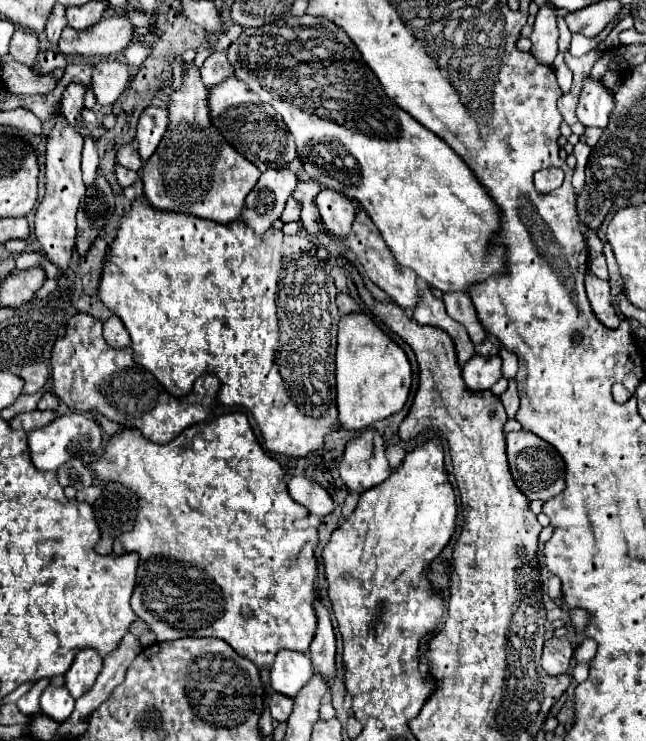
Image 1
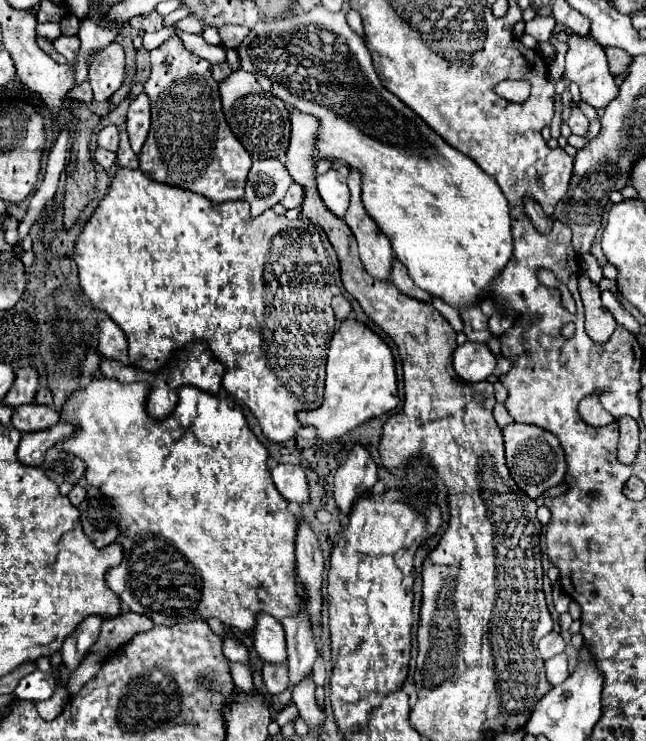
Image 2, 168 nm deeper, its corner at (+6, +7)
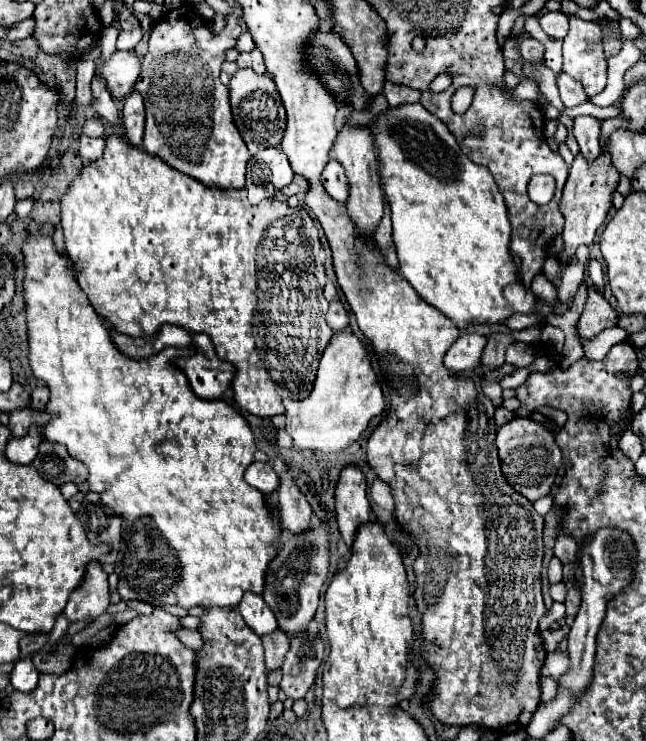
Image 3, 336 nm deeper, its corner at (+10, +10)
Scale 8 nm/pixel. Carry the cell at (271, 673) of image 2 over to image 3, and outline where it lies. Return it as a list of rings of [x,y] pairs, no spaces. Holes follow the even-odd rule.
[[[276,630],[274,634],[266,634],[262,638],[264,644],[264,664],[268,672],[280,670],[282,662],[284,662],[284,654],[290,648],[290,640],[282,630]]]

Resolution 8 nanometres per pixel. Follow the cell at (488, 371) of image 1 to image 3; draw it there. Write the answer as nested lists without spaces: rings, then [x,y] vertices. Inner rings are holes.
[[[464,334],[460,336],[444,356],[444,366],[452,372],[476,370],[480,366],[480,358],[486,346],[486,338],[480,334]]]

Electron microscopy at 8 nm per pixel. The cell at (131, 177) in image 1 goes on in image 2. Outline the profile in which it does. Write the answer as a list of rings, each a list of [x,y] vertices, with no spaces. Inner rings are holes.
[[[96,149],[94,151],[94,161],[102,167],[102,169],[110,169],[114,165],[114,159],[116,159],[116,153],[112,151],[104,151],[104,149]]]

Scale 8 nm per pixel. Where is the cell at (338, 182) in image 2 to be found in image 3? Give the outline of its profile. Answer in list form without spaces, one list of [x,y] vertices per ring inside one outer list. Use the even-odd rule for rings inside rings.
[[[330,160],[322,172],[322,186],[328,192],[330,198],[344,202],[348,196],[348,182],[346,182],[346,174],[344,168],[340,166],[338,160]]]

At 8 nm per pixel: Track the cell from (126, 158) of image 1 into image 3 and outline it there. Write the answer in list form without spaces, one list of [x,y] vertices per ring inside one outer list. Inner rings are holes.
[[[96,118],[96,120],[88,120],[84,124],[84,134],[90,138],[104,138],[106,136],[106,124],[104,120]]]

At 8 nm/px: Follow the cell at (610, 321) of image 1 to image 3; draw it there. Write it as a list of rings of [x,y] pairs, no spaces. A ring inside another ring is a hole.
[[[588,286],[588,298],[584,304],[584,310],[578,320],[578,332],[584,338],[594,338],[606,328],[616,326],[618,314],[616,310],[608,304],[608,300],[592,286]]]

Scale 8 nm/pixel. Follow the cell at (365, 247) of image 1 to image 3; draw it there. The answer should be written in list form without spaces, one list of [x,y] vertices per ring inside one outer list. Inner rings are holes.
[[[344,126],[336,138],[336,144],[334,144],[334,158],[344,166],[346,178],[348,178],[348,188],[350,188],[350,194],[346,200],[348,216],[350,216],[352,224],[360,230],[362,238],[372,238],[372,234],[374,234],[374,230],[380,224],[380,218],[384,214],[384,194],[380,188],[376,154],[374,154],[370,130]]]

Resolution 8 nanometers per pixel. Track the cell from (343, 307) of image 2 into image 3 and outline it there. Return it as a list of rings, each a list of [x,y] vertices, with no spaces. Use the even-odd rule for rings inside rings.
[[[338,300],[338,302],[332,302],[328,312],[326,312],[326,322],[332,326],[332,330],[340,332],[344,328],[348,328],[348,312],[344,308],[344,304]]]

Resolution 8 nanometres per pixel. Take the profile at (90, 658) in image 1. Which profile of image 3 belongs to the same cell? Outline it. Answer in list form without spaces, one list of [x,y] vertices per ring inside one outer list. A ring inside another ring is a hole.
[[[92,562],[88,566],[88,574],[86,574],[82,586],[70,594],[64,616],[70,624],[72,622],[92,624],[94,620],[98,620],[100,614],[106,612],[108,604],[110,604],[108,576],[100,568],[100,562]]]

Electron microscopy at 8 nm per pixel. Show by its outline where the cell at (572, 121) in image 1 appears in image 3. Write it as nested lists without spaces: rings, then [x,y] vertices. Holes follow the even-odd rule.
[[[592,116],[574,118],[574,138],[580,144],[580,152],[584,154],[584,158],[592,160],[600,154],[598,136],[600,136],[600,120],[598,118],[592,118]]]

